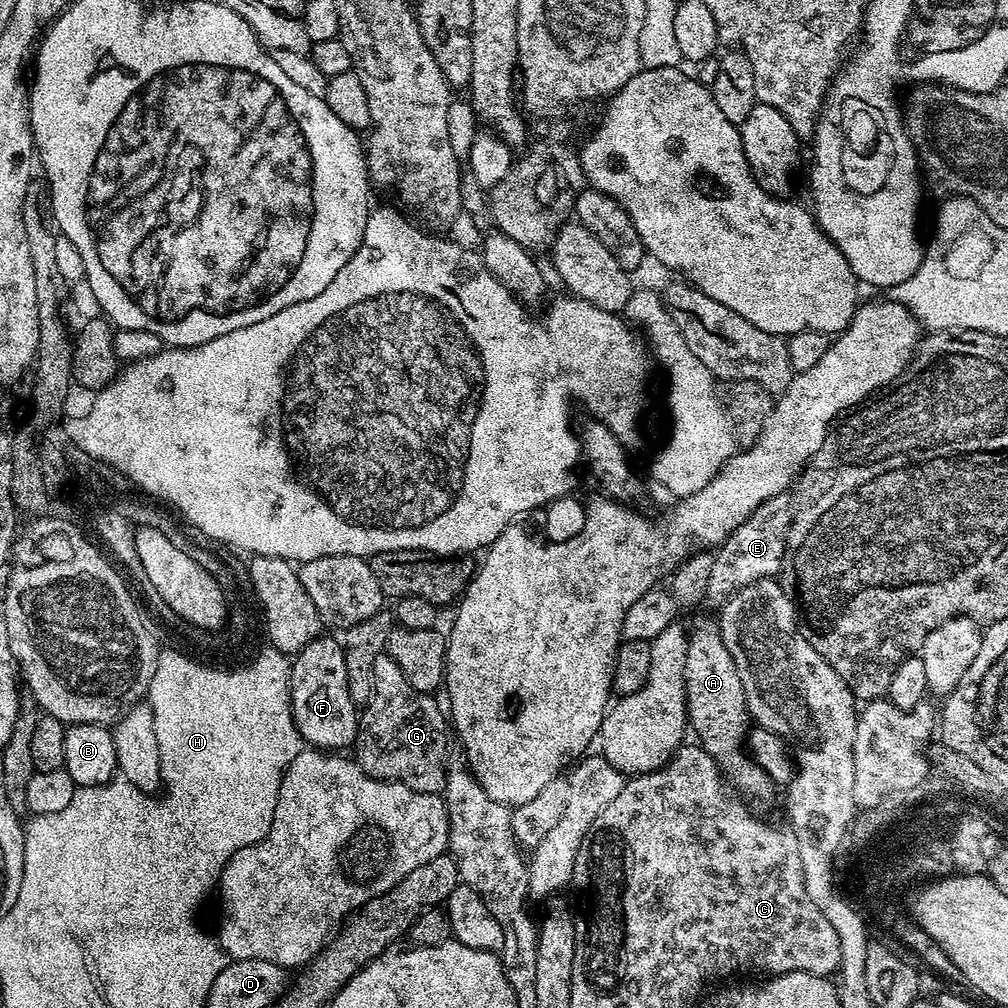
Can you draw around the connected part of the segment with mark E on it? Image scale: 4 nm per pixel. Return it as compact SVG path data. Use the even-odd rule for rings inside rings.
M783 494L762 502L734 530L723 544L715 549L710 566L710 582L706 586L704 595L707 603L723 605L724 601L740 588L750 586L759 580L779 577L786 564L786 553L788 552L788 531L792 529L792 513L794 511L794 500L791 495Z

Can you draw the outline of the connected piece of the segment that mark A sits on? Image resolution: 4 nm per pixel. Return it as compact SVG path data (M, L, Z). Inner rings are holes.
M696 616L692 628L690 624L684 685L691 731L696 731L695 739L700 747L714 758L721 776L733 789L736 787L741 792L739 795L745 801L770 799L774 791L773 782L746 751L746 741L750 736L748 699L738 678L734 658L730 658L730 650L726 650L726 642L722 642L720 637L720 625L713 617L711 620L708 616Z

